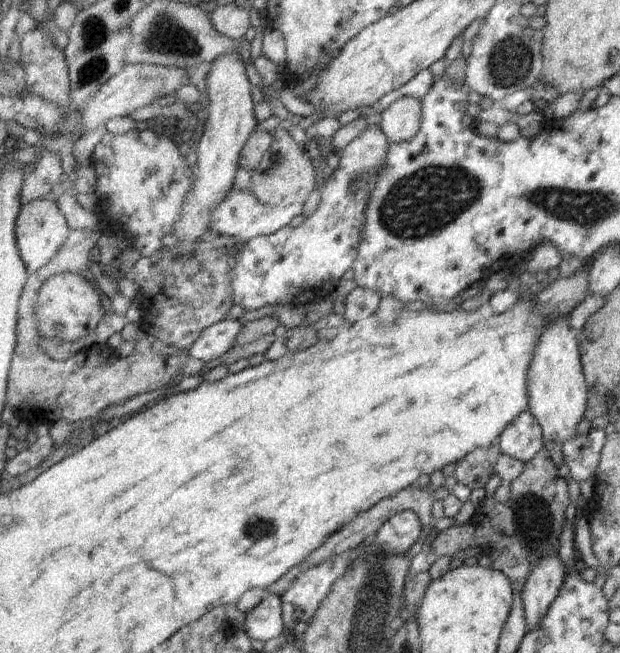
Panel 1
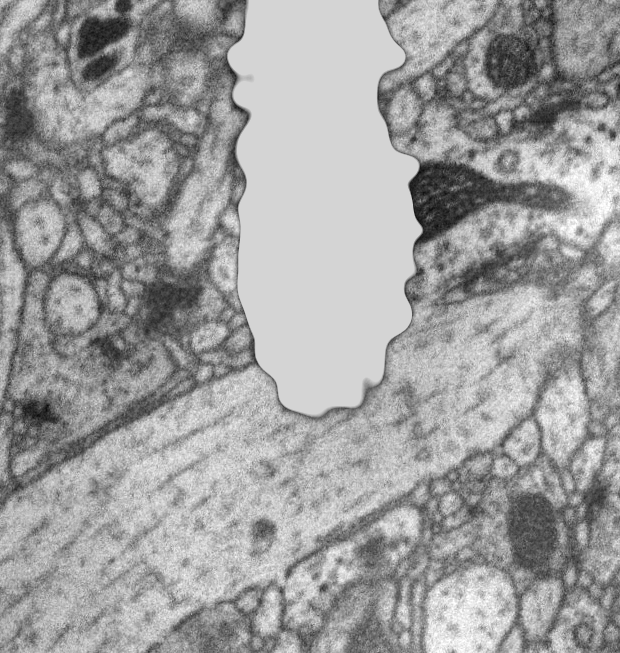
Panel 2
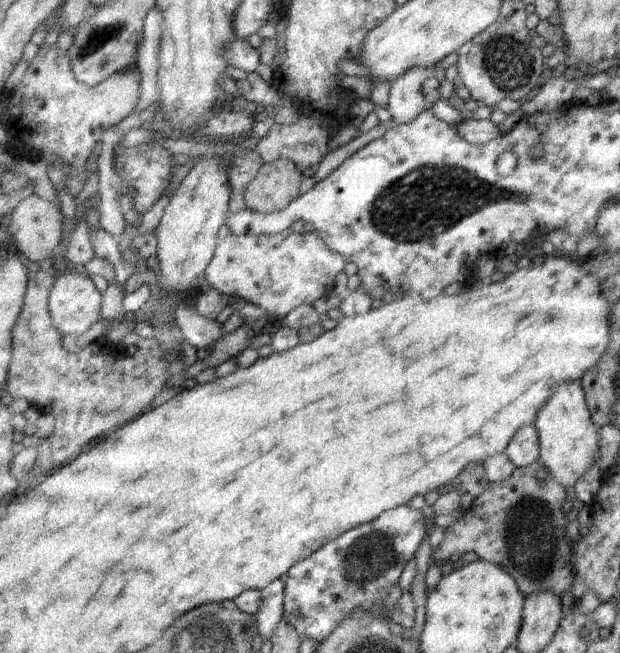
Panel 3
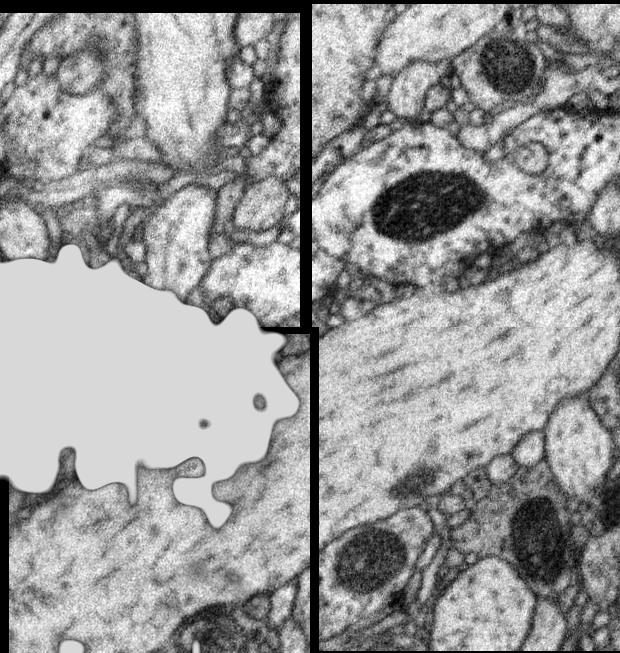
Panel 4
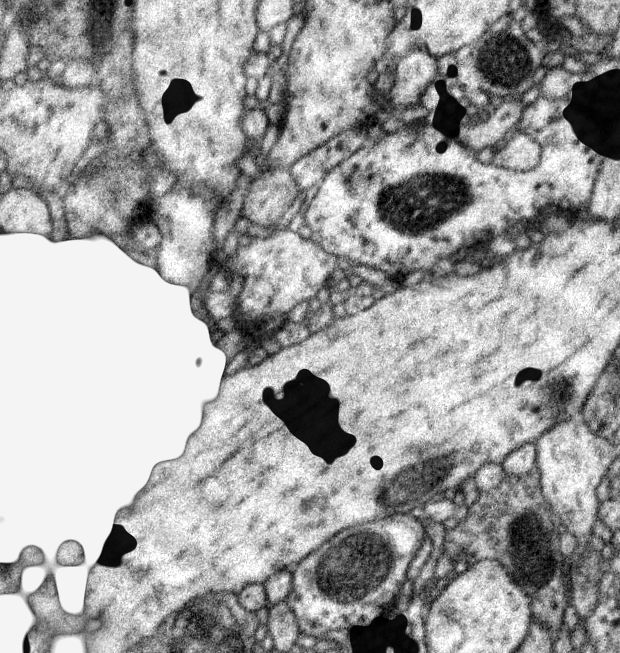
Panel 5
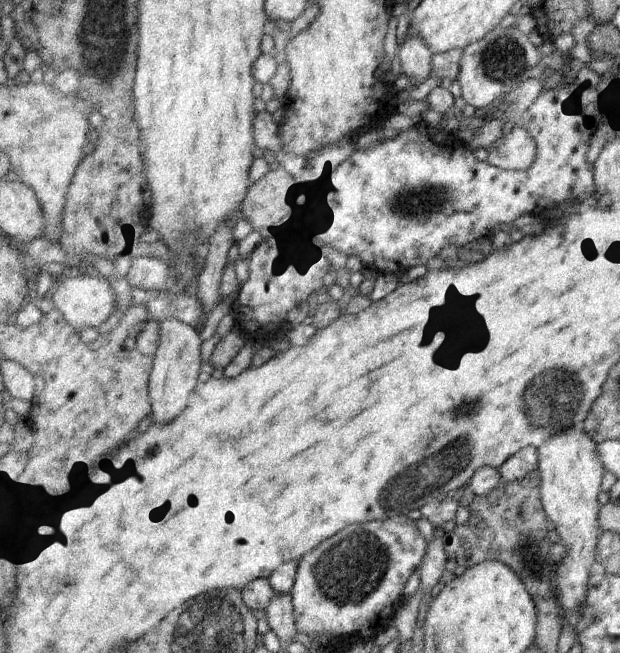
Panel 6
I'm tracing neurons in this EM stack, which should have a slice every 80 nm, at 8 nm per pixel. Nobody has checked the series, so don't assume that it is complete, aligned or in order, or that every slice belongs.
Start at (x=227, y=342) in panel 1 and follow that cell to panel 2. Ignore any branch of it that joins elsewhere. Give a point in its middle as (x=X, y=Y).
(x=210, y=336)

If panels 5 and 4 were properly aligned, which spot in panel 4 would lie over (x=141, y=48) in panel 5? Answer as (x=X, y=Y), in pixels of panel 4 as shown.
(x=131, y=61)

